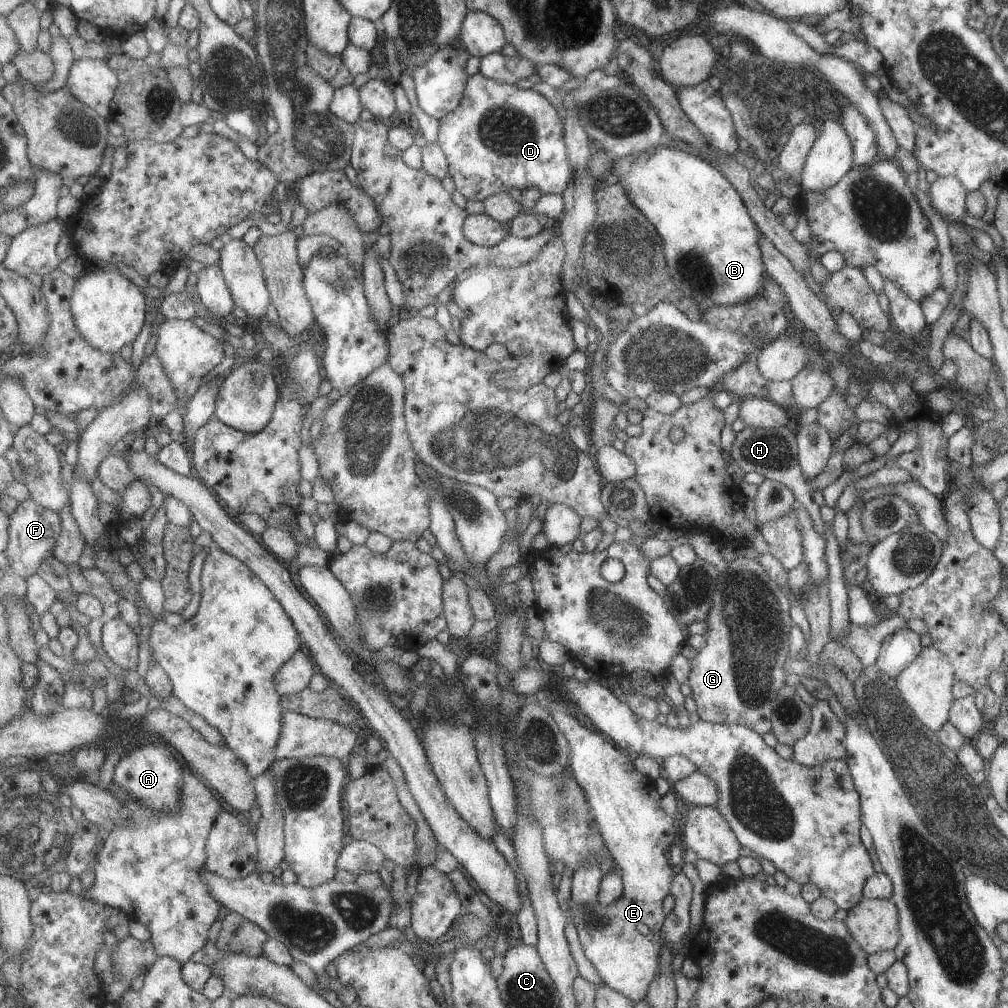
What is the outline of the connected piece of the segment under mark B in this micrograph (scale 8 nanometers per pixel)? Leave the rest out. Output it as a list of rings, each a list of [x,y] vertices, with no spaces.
[[[657,146],[649,152],[643,150],[639,154],[614,158],[609,166],[609,173],[607,179],[617,182],[625,190],[633,208],[637,208],[648,218],[660,236],[663,256],[675,288],[683,296],[696,301],[701,312],[709,306],[741,304],[761,294],[767,274],[757,246],[760,232],[749,218],[739,193],[711,163],[675,146]]]

